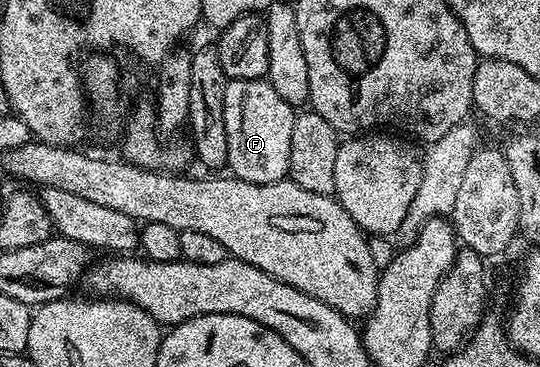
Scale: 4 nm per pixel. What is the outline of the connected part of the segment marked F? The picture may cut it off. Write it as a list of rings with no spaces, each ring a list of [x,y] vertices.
[[[230,80],[225,88],[225,140],[227,141],[226,169],[234,177],[249,184],[273,184],[288,177],[289,148],[293,144],[293,124],[296,111],[277,92],[271,83],[257,80]]]

